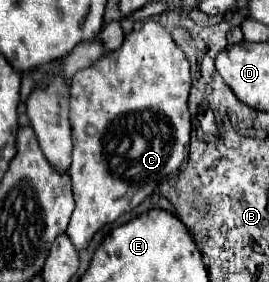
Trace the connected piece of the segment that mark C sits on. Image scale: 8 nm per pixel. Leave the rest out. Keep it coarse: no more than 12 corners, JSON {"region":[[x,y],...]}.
{"region":[[157,21],[75,73],[77,251],[187,165],[189,61]]}

